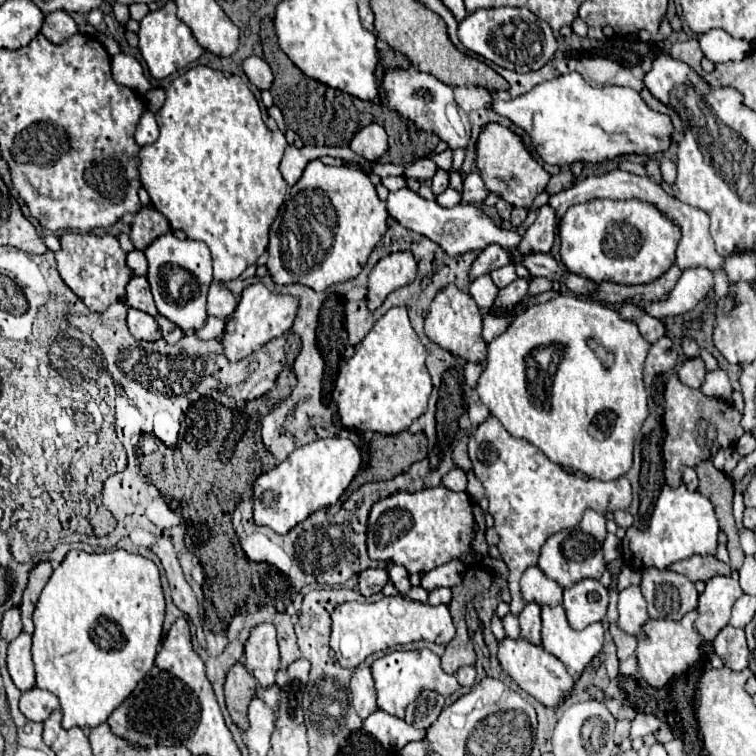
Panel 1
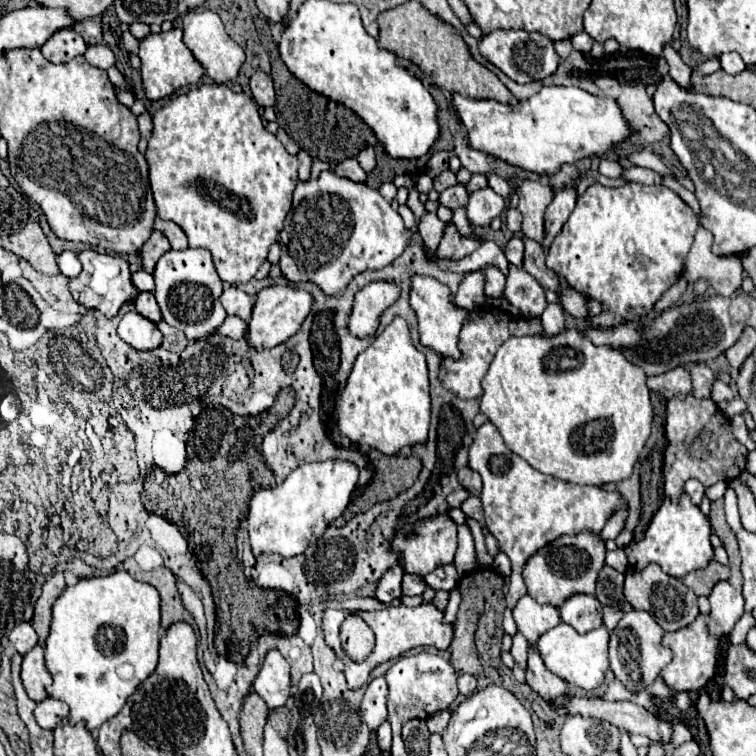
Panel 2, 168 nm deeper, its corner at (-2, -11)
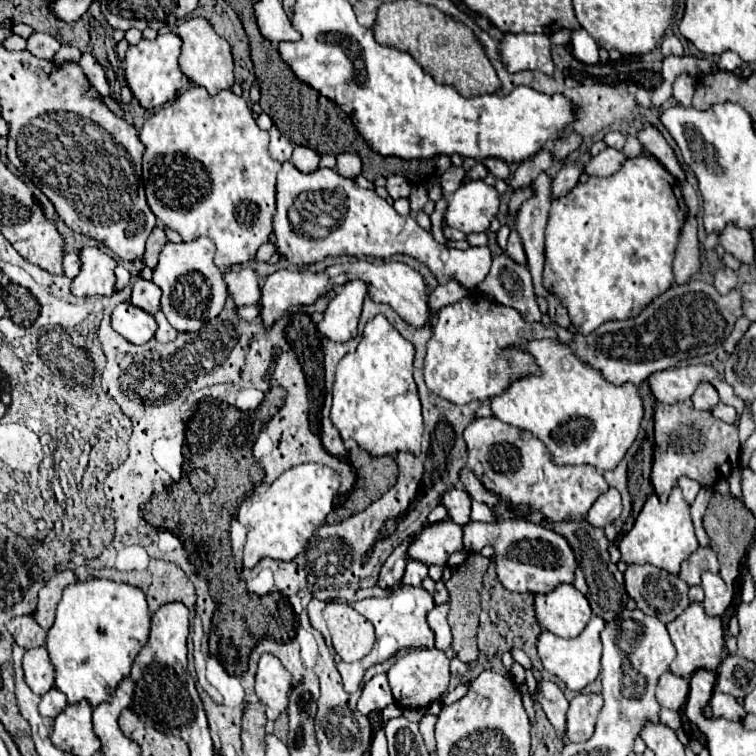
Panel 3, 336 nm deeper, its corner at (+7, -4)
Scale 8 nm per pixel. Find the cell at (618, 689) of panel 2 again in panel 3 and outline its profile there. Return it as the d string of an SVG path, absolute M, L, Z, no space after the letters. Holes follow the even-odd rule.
M579 693L569 703L565 737L571 743L583 743L583 741L591 739L591 733L595 731L595 723L597 723L601 707L603 707L601 693L589 693L589 695Z

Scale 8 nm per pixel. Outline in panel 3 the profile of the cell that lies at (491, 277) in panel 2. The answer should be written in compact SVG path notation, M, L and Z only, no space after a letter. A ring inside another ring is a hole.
M283 163L283 169L277 177L277 213L273 217L273 233L275 233L275 249L281 257L285 257L291 265L305 267L317 261L323 261L325 257L379 257L385 259L385 255L405 253L421 263L425 263L437 277L439 283L447 283L449 279L457 279L467 289L475 289L489 273L491 269L491 251L489 247L469 247L465 251L461 249L449 249L441 243L437 243L431 233L427 233L423 227L417 225L413 217L401 217L385 199L381 199L375 191L359 187L353 179L339 177L333 169L317 169L313 173L301 173L291 163Z

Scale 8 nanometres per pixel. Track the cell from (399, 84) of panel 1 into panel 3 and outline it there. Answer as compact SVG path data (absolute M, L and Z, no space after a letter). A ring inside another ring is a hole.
M487 157L487 159L483 159L481 163L487 165L489 173L495 175L495 179L509 179L509 177L511 177L511 169L509 169L509 165L507 165L505 161L501 161L501 159Z

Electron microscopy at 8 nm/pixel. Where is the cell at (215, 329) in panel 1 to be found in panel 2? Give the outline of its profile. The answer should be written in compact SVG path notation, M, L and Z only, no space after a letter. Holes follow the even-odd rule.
M228 316L224 320L224 324L216 332L222 334L222 336L238 340L238 338L244 338L248 334L248 322L242 320L242 318L238 318L238 316Z

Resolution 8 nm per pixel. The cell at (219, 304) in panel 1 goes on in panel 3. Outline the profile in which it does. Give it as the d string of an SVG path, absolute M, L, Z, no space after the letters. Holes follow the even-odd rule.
M241 269L241 271L227 271L223 275L227 283L227 291L233 297L235 305L255 305L261 297L259 279L253 269Z

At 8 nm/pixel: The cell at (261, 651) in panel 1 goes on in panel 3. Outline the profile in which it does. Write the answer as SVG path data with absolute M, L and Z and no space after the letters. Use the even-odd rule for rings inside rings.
M265 653L259 659L259 669L255 675L255 693L265 707L267 719L277 719L281 711L287 707L287 695L291 691L291 675L281 665L281 661Z

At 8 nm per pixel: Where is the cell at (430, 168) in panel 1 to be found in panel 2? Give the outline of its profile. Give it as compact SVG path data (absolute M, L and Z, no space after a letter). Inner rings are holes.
M444 170L442 174L438 174L438 176L434 178L434 190L436 190L436 192L444 192L446 188L454 186L456 182L458 182L458 180L456 180L456 174L450 172L450 170Z

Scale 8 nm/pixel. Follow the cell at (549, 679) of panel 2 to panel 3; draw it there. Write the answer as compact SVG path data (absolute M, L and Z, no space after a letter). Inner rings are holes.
M543 679L543 681L537 683L535 701L543 707L547 719L555 727L557 735L563 737L563 733L565 733L565 713L567 713L567 707L569 707L569 701L565 699L563 691L553 681Z

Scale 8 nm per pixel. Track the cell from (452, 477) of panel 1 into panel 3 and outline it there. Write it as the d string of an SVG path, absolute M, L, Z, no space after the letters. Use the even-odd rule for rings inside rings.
M451 489L443 495L443 505L447 507L451 519L457 525L469 523L469 509L471 509L471 497L463 489Z

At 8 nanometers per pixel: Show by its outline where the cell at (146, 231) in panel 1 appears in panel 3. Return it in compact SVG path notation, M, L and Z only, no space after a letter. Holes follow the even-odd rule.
M155 227L153 231L151 231L151 237L147 239L147 249L145 249L145 255L143 255L143 263L147 265L147 267L155 267L157 265L157 257L159 257L159 251L161 251L161 247L167 243L167 239L165 239L165 233L163 233L163 229L161 227Z

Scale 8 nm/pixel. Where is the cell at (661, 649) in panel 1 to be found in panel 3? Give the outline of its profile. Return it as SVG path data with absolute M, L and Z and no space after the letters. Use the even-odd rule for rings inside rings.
M691 603L677 619L667 623L667 631L671 635L671 641L677 649L677 657L673 659L669 671L673 675L679 675L683 679L689 679L697 669L709 669L715 671L717 665L721 663L721 653L723 653L723 623L719 617L709 617L703 611L701 603Z

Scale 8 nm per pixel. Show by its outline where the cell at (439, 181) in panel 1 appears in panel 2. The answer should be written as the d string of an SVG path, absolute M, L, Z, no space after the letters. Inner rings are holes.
M456 184L452 188L446 188L442 194L440 194L440 204L450 208L450 210L456 210L456 208L464 208L468 204L468 190L466 186L462 184Z

